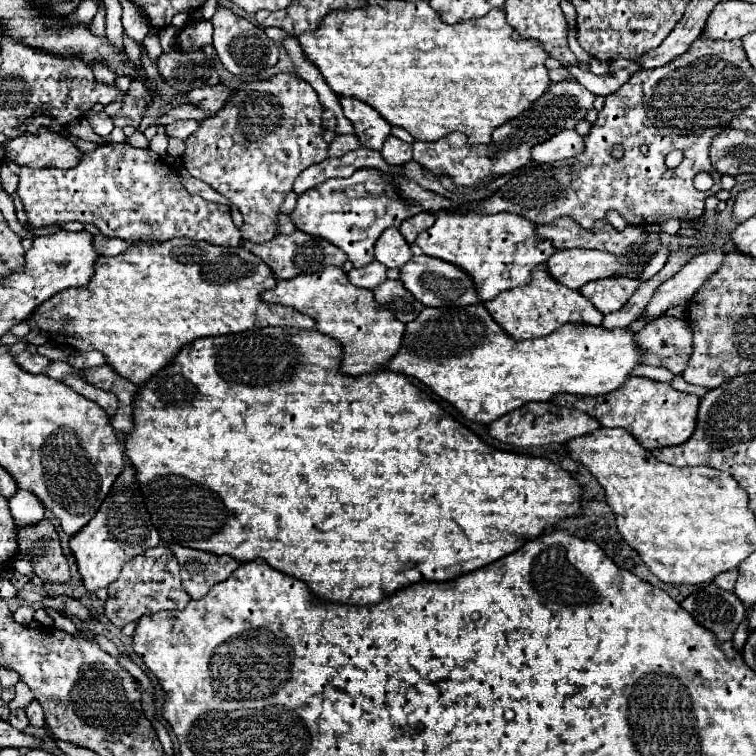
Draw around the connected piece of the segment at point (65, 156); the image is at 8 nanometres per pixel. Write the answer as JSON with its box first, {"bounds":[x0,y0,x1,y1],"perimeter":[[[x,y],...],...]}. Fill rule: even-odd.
{"bounds":[5,128,83,168],"perimeter":[[[41,128],[39,134],[23,134],[5,142],[7,156],[29,168],[73,168],[83,158],[83,152],[63,134]]]}

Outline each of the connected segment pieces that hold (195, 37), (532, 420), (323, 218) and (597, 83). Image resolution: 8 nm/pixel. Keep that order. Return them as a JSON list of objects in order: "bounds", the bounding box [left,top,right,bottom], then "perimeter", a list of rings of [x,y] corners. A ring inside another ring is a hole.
[{"bounds":[175,20,213,52],"perimeter":[[[209,20],[189,22],[183,26],[175,38],[175,46],[183,52],[195,52],[201,50],[205,44],[211,44],[213,36],[213,24]]]},{"bounds":[489,402,601,446],"perimeter":[[[529,402],[525,406],[521,406],[519,410],[513,410],[505,416],[501,416],[499,420],[489,424],[489,434],[501,442],[513,444],[513,446],[545,446],[549,442],[571,442],[573,438],[579,438],[583,434],[591,434],[595,430],[599,430],[601,424],[597,424],[597,420],[589,414],[577,412],[577,410],[569,410],[569,408],[559,408],[551,402]]]},{"bounds":[291,168,423,268],"perimeter":[[[359,168],[349,178],[333,178],[303,192],[297,198],[297,206],[295,212],[291,212],[291,218],[299,230],[311,236],[319,236],[341,248],[355,268],[367,266],[375,260],[373,246],[383,230],[389,226],[401,226],[403,220],[423,210],[421,206],[409,204],[401,196],[397,180],[399,174],[381,172],[377,168]]]},{"bounds":[567,66,631,96],"perimeter":[[[567,66],[567,70],[577,78],[579,84],[583,84],[589,92],[593,92],[595,96],[609,96],[613,94],[617,88],[621,88],[631,72],[629,70],[617,70],[617,72],[609,72],[609,74],[603,74],[603,76],[595,76],[593,72],[587,72],[587,70],[581,70],[577,66]]]}]

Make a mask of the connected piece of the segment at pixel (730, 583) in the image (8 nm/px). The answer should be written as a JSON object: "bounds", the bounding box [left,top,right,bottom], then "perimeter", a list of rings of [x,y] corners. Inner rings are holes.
{"bounds":[715,570,737,590],"perimeter":[[[731,570],[731,572],[725,572],[725,574],[719,574],[717,578],[715,578],[715,584],[719,586],[719,588],[723,588],[723,590],[733,590],[733,586],[735,586],[735,580],[737,580],[737,570]]]}

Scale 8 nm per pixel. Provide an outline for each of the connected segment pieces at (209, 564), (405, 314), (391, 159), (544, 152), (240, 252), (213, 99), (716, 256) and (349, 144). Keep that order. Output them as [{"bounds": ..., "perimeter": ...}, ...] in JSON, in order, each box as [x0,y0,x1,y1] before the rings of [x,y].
[{"bounds":[167,542,239,598],"perimeter":[[[175,542],[167,544],[181,566],[181,580],[183,590],[191,598],[203,598],[213,584],[223,582],[231,576],[231,572],[239,566],[239,562],[231,556],[217,556],[193,548],[179,546]]]},{"bounds":[373,280,425,324],"perimeter":[[[385,280],[373,294],[381,306],[393,310],[393,314],[405,324],[417,318],[417,314],[425,308],[409,290],[405,290],[401,280]]]},{"bounds":[381,136,411,164],"perimeter":[[[389,136],[383,144],[383,150],[381,150],[381,156],[385,158],[387,164],[405,164],[411,160],[411,144],[395,138],[395,136]]]},{"bounds":[531,130,583,164],"perimeter":[[[561,130],[553,138],[531,148],[531,158],[537,164],[559,162],[579,154],[583,150],[583,138],[575,130]]]},{"bounds":[27,238,317,386],"perimeter":[[[173,238],[157,246],[129,246],[129,250],[119,256],[101,256],[89,286],[81,290],[57,292],[53,298],[45,300],[27,322],[31,328],[45,330],[55,344],[67,344],[79,352],[103,352],[111,368],[141,386],[159,370],[169,366],[185,344],[191,344],[197,338],[235,334],[265,326],[315,328],[317,322],[311,316],[305,316],[289,306],[267,304],[261,300],[261,292],[273,290],[275,286],[277,278],[273,276],[271,268],[243,246],[229,250],[205,240],[195,242],[187,238]]]},{"bounds":[181,84,231,112],"perimeter":[[[217,84],[217,86],[203,86],[203,88],[195,88],[187,94],[181,94],[189,100],[191,106],[195,108],[201,108],[205,112],[217,112],[225,100],[231,96],[231,88],[223,86],[223,84]]]},{"bounds":[645,250,725,320],"perimeter":[[[719,250],[697,254],[673,278],[659,286],[657,294],[653,296],[653,302],[649,302],[649,306],[645,308],[645,316],[653,320],[659,318],[667,308],[687,304],[693,298],[695,290],[699,290],[709,280],[709,276],[721,268],[723,260],[725,254]]]},{"bounds":[329,134,361,158],"perimeter":[[[337,134],[335,140],[329,144],[329,156],[339,158],[351,150],[357,150],[359,146],[361,146],[361,142],[355,134]]]}]

